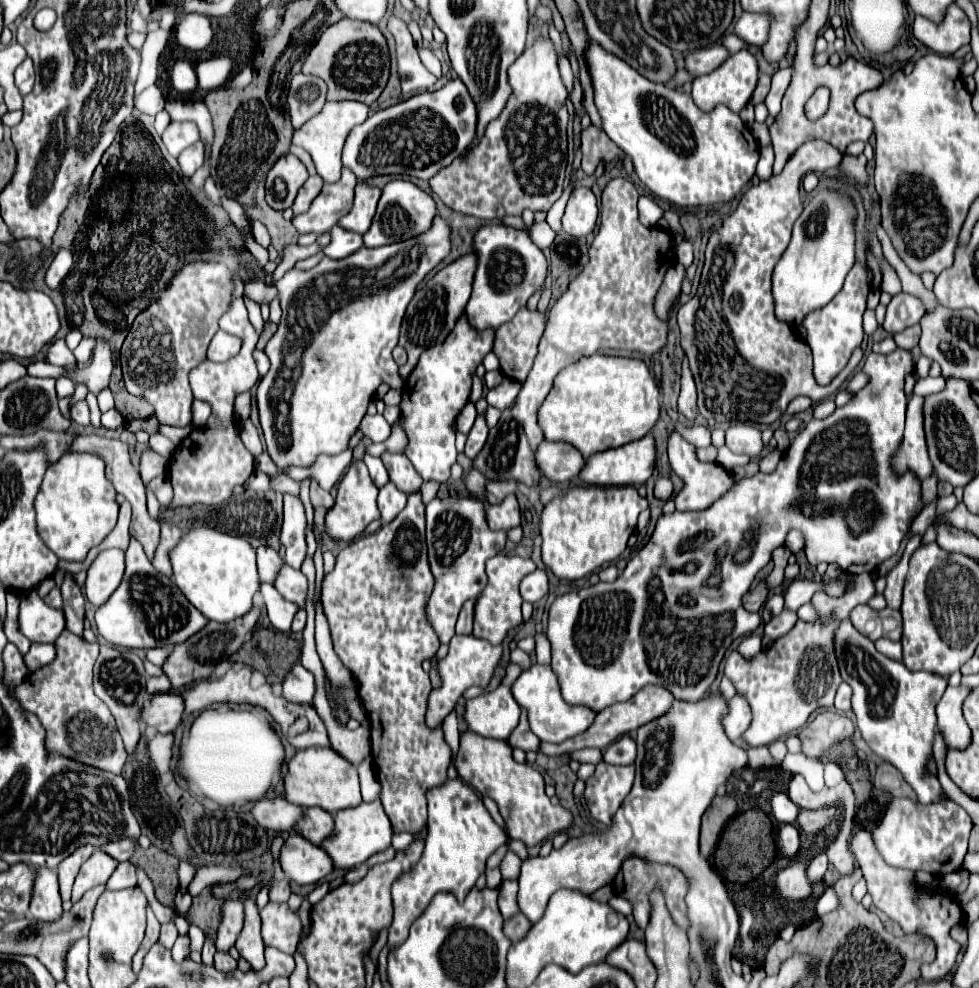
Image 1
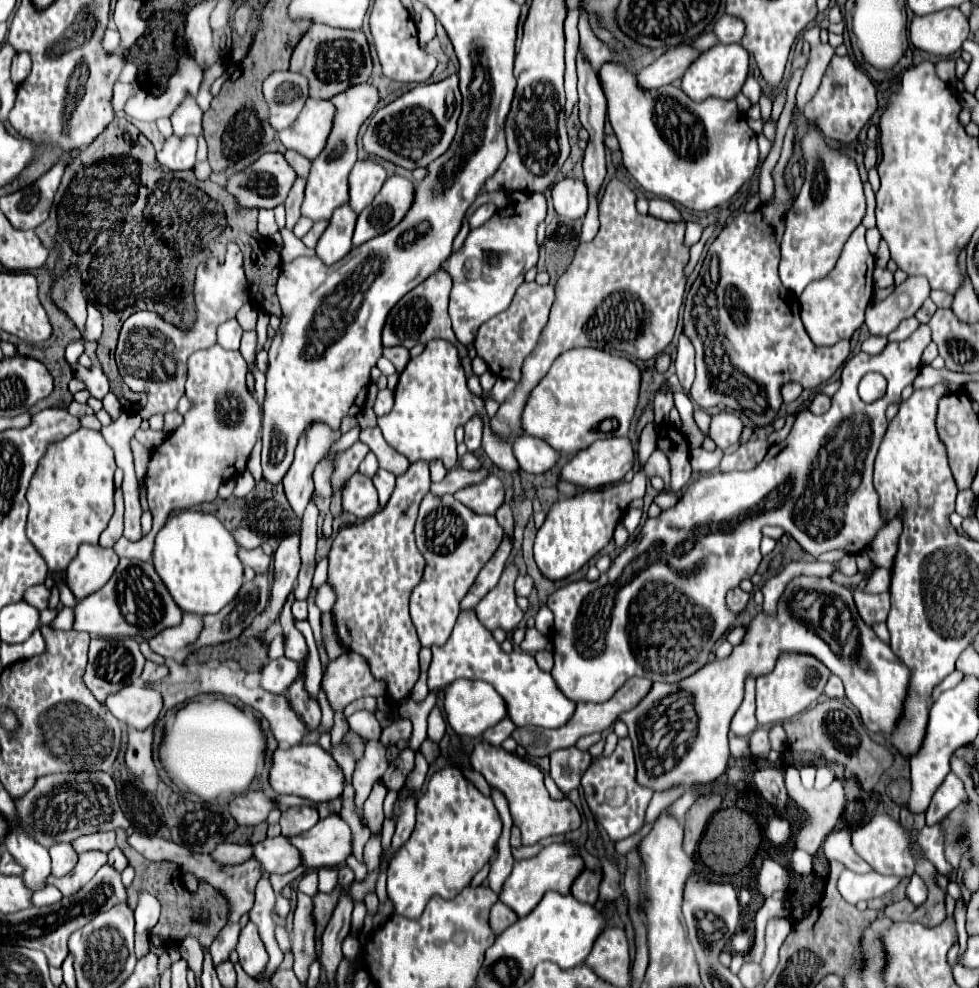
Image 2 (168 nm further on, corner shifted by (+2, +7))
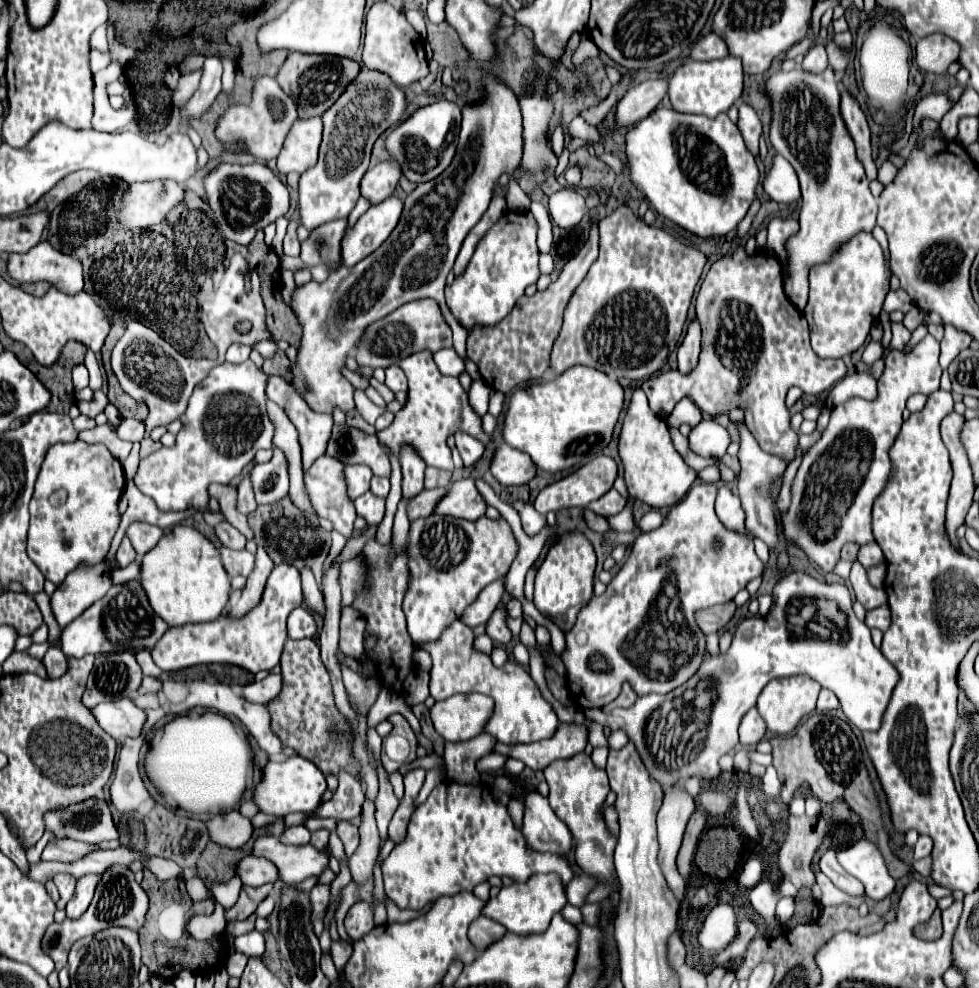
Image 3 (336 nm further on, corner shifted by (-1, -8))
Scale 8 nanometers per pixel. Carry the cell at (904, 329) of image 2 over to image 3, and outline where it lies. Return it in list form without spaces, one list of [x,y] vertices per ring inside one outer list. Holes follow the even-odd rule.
[[[891,322],[891,332],[893,332],[891,348],[903,350],[903,346],[905,346],[905,344],[909,342],[909,338],[911,338],[911,332],[909,332],[903,324],[897,324],[897,322]]]

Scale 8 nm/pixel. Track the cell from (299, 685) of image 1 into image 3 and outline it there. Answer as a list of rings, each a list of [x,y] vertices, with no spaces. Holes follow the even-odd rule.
[[[269,674],[261,682],[251,682],[251,684],[243,686],[243,698],[249,702],[267,704],[269,700],[273,700],[273,696],[277,696],[279,690],[281,690],[281,676]]]

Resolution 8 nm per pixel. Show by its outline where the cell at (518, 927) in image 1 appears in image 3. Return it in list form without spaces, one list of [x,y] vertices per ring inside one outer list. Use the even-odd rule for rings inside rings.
[[[479,916],[469,926],[469,940],[477,948],[477,952],[483,952],[483,948],[487,948],[495,940],[499,940],[505,932],[507,930],[501,928],[501,924],[497,924],[495,920],[489,920],[485,916]]]

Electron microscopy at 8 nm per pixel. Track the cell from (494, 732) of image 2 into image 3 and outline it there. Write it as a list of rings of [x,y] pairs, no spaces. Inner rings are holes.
[[[479,734],[465,742],[445,742],[443,760],[447,764],[447,778],[465,784],[469,780],[479,780],[479,774],[475,770],[475,762],[489,754],[489,748],[493,748],[495,740],[493,736]]]

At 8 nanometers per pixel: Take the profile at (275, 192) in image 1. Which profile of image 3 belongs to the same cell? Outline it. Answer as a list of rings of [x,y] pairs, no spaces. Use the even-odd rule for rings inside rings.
[[[219,164],[203,178],[203,188],[219,232],[237,244],[249,244],[255,238],[255,230],[265,228],[289,210],[287,186],[265,164]]]

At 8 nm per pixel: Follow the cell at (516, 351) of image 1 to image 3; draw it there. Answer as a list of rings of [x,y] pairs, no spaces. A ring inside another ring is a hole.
[[[593,224],[589,240],[579,250],[579,254],[565,264],[559,278],[551,282],[551,286],[543,292],[535,292],[531,298],[521,296],[513,310],[493,326],[473,326],[467,338],[467,356],[477,364],[481,378],[493,388],[503,394],[509,394],[515,386],[525,386],[539,380],[545,370],[549,368],[549,354],[553,348],[555,338],[559,336],[563,310],[575,292],[575,288],[585,278],[589,266],[597,260],[599,252],[599,232],[597,224]]]

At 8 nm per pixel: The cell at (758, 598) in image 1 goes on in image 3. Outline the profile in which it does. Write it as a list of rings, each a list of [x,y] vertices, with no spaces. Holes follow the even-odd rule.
[[[727,602],[727,604],[721,604],[721,606],[713,606],[713,608],[699,610],[699,612],[695,614],[697,626],[701,628],[703,634],[719,632],[719,630],[733,618],[735,608],[737,608],[737,606],[735,606],[733,602]]]

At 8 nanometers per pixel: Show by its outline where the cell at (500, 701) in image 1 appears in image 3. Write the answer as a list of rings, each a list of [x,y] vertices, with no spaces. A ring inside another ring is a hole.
[[[457,694],[447,700],[435,702],[431,722],[435,730],[449,742],[469,740],[469,736],[481,734],[481,724],[489,718],[493,700],[481,694]]]

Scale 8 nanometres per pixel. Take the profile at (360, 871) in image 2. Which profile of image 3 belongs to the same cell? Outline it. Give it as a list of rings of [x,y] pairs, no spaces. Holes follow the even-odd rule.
[[[331,832],[330,834],[329,847],[330,847],[331,853],[340,863],[347,862],[347,857],[344,851],[344,846],[340,838],[337,836],[335,832]]]

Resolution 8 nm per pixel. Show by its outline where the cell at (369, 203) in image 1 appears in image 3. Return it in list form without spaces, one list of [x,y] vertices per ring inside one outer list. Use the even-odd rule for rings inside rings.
[[[391,158],[385,162],[379,162],[375,168],[367,170],[361,180],[361,194],[371,200],[371,204],[379,204],[385,198],[389,198],[399,184],[401,178],[401,166]]]

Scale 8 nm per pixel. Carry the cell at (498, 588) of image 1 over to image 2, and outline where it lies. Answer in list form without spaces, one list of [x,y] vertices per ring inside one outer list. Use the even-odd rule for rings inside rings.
[[[508,565],[498,581],[498,585],[476,605],[476,615],[478,621],[494,631],[494,629],[504,629],[504,631],[514,631],[518,623],[522,621],[524,613],[516,605],[516,593],[514,593],[514,581],[518,577],[518,567]]]

